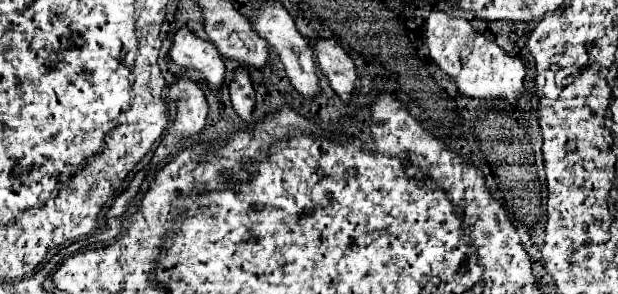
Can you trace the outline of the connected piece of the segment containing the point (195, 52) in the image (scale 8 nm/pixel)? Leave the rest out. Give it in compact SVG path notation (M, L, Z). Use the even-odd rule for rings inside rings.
M182 28L174 36L170 56L178 66L200 72L204 76L210 92L218 94L220 88L224 86L224 80L226 80L224 60L220 58L220 54L212 42L202 40L196 34Z

